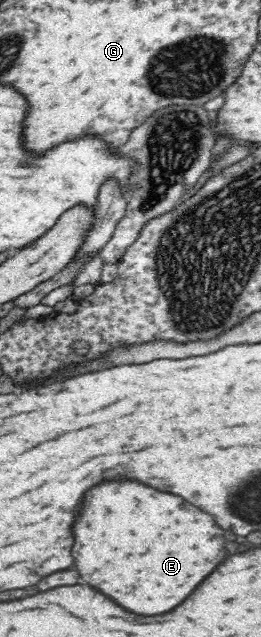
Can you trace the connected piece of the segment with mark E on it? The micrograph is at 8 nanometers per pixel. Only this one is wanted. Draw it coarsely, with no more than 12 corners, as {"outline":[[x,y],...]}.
{"outline":[[129,478],[85,492],[79,578],[169,612],[227,556],[223,530]]}

